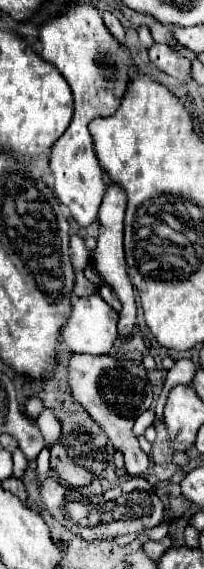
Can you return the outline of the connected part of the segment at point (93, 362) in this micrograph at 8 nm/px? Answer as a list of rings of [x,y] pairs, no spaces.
[[[73,355],[69,363],[69,385],[73,397],[79,405],[83,405],[89,415],[107,431],[115,449],[121,449],[125,455],[125,469],[129,475],[143,475],[151,463],[151,459],[141,451],[139,439],[133,435],[135,419],[151,407],[153,389],[147,379],[147,371],[143,361],[127,361],[115,359],[109,355]]]

